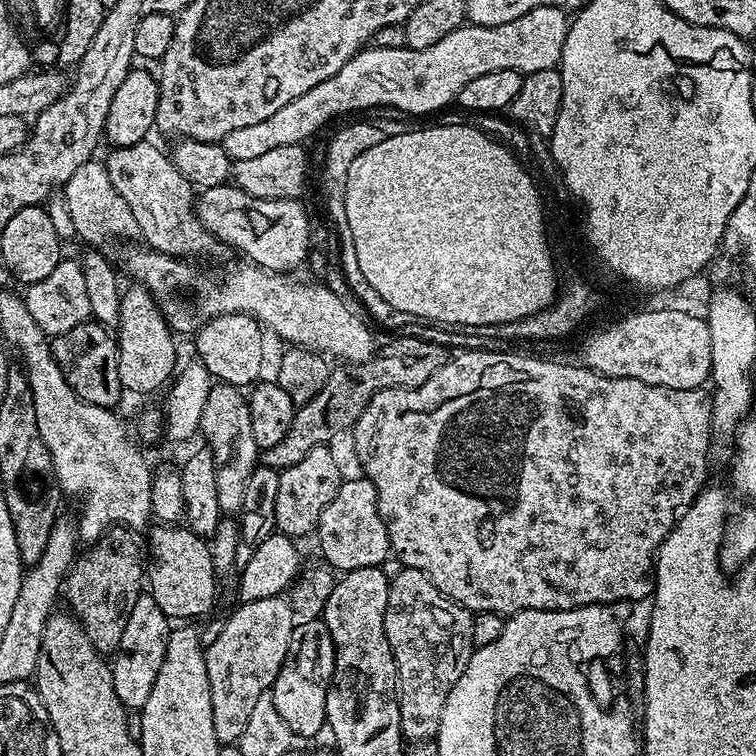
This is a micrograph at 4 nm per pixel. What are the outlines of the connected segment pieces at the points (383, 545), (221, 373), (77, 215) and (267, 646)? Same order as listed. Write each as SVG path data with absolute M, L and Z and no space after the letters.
M367 478L359 479L345 479L320 515L320 552L328 559L327 567L340 574L383 565L383 560L390 556L388 528L382 522L382 514L378 510L378 490L374 482Z
M219 315L204 324L195 335L198 360L207 368L211 377L223 385L251 387L261 379L260 374L264 368L264 336L263 325L250 315Z
M91 160L78 168L65 184L62 195L70 216L74 221L76 236L92 246L103 245L108 240L120 238L135 239L139 232L134 214L126 200L114 189L110 182L107 165L99 160Z
M283 595L241 603L238 608L204 653L210 678L210 706L214 710L214 734L221 745L235 745L242 738L258 697L271 689L278 670L282 670L294 627L292 608Z

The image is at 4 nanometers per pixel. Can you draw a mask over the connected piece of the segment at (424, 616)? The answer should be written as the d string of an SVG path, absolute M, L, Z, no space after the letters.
M401 567L399 571L397 576L391 577L388 585L384 629L396 663L396 701L400 707L400 734L408 742L412 740L432 742L438 734L442 706L446 706L446 698L450 698L450 690L454 690L454 682L462 678L474 651L472 647L473 613L457 604L449 596L442 595L426 574L406 567Z

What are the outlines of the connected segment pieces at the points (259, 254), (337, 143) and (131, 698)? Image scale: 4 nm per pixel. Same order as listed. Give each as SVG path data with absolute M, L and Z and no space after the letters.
M231 183L219 184L213 188L205 188L197 195L196 213L206 226L210 235L219 240L221 245L237 248L241 257L247 258L258 268L265 268L268 272L291 273L291 268L296 268L307 261L308 250L312 247L314 224L308 221L308 212L300 205L299 199L295 200L263 200L246 194L242 189Z
M348 124L345 128L340 128L332 136L332 141L328 144L328 153L324 156L324 196L328 199L328 212L332 215L332 220L336 223L335 231L338 233L340 241L340 267L344 273L344 282L347 291L352 291L354 295L360 299L360 304L381 324L384 328L402 328L404 330L407 324L412 324L414 317L406 314L402 310L394 310L394 306L390 306L390 302L386 302L382 298L382 294L378 294L378 290L374 290L374 286L370 286L370 282L366 282L362 270L358 270L358 258L354 254L354 242L350 238L350 226L346 222L346 210L344 209L344 199L346 198L346 174L350 174L350 166L354 163L354 158L358 158L358 154L362 154L362 150L370 150L370 146L374 146L378 142L382 142L385 138L385 129L375 128L372 124Z
M141 594L130 610L126 630L122 630L120 651L111 657L110 667L114 678L114 694L125 710L139 710L146 706L150 690L154 690L154 678L162 670L162 658L166 658L166 642L170 631L170 619L158 608L158 603L149 594Z

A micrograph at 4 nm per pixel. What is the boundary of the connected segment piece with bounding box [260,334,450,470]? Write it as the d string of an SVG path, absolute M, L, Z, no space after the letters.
M408 334L399 335L402 337L390 343L384 350L382 348L376 355L373 355L371 360L367 360L365 363L345 363L344 365L336 366L341 369L333 367L328 373L327 382L322 390L310 402L301 405L297 409L294 422L291 423L291 428L287 431L286 436L282 438L282 441L261 453L261 463L267 468L275 468L277 470L289 468L295 463L300 462L311 449L325 447L333 443L332 440L344 430L346 432L354 428L362 414L362 410L369 404L369 400L373 397L374 393L381 392L383 389L417 388L448 363L450 352L447 352L442 345L432 340L404 335Z

